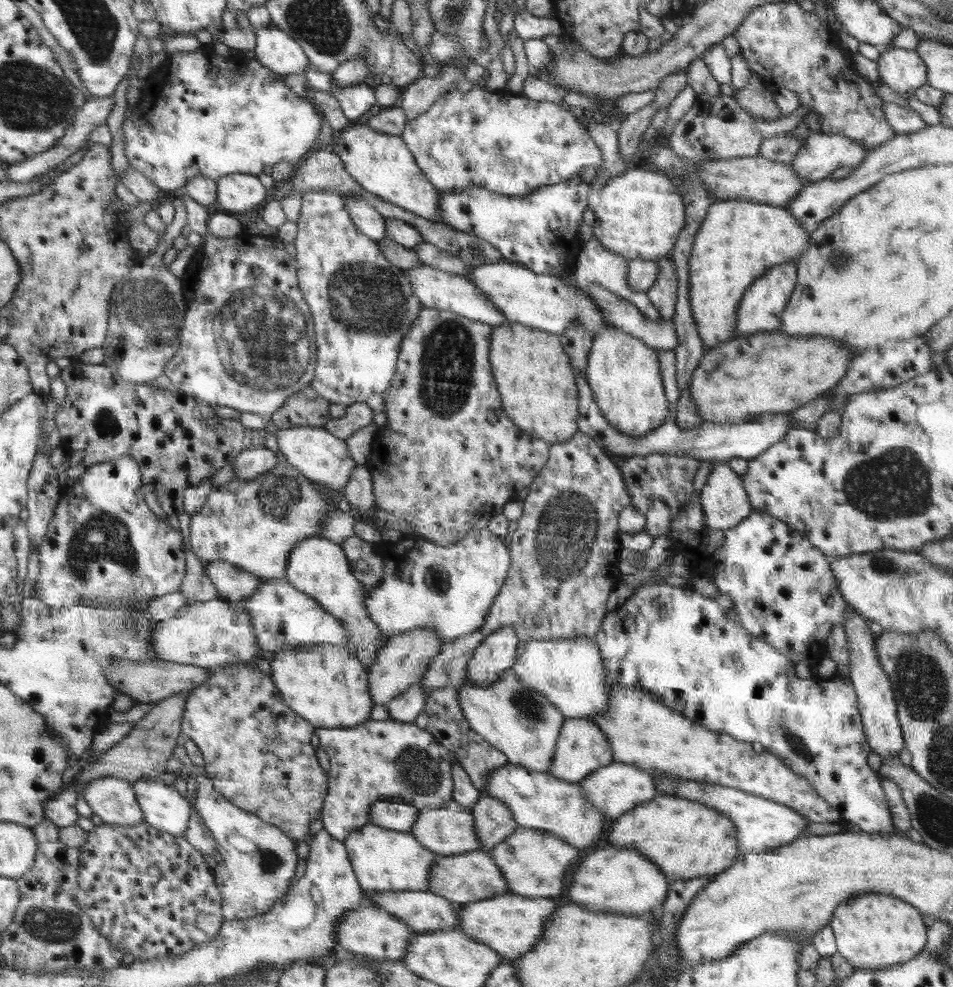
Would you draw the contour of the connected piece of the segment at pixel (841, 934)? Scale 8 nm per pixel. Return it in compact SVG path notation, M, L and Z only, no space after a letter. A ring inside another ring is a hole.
M874 892L853 897L837 906L829 925L837 953L854 969L880 970L902 965L926 947L926 926L921 912L892 895Z

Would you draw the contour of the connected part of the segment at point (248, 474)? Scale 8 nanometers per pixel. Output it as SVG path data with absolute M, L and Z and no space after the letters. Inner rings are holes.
M266 449L244 450L231 462L236 479L250 481L278 465L277 455Z

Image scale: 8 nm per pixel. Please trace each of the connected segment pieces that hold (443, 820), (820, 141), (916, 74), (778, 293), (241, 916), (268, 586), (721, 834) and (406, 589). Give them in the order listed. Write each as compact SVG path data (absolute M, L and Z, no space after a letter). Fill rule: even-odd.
M454 800L438 808L422 808L419 811L414 824L408 830L410 834L416 835L416 839L422 846L441 855L455 855L484 850L478 831L476 831L476 819L472 811L467 810L461 803Z
M815 133L797 150L791 165L809 183L821 181L833 170L860 165L870 154L870 148L844 134Z
M899 47L882 50L877 69L879 81L904 99L912 98L917 88L927 84L926 65L916 50Z
M797 262L778 265L753 282L745 292L737 310L736 330L738 335L772 332L780 328L785 306L797 286Z
M197 778L198 788L191 800L193 810L203 819L217 842L217 851L224 861L214 871L214 878L224 898L225 921L240 921L258 917L287 894L295 879L298 864L298 843L277 826L264 822L225 799L208 778ZM248 840L252 846L246 846Z
M267 580L253 596L237 602L253 615L254 631L262 650L277 653L284 649L298 649L306 645L336 644L350 647L357 657L354 644L349 641L345 626L309 594L298 591L285 580Z
M656 796L652 801L645 802L629 810L628 813L624 813L610 826L610 834L606 836L606 841L603 844L608 845L606 843L608 840L610 841L609 845L631 848L648 855L654 863L662 868L665 877L670 882L687 881L698 877L712 878L717 874L724 873L740 856L736 823L728 815L706 806L705 803L688 798L684 800L678 796Z
M487 528L473 530L468 536L448 546L434 544L420 536L408 544L390 545L386 541L379 541L374 545L376 554L384 559L385 574L382 577L385 578L382 578L380 586L366 591L366 607L370 617L380 626L381 634L387 638L418 628L433 627L440 634L442 646L445 646L465 634L481 630L512 566L505 539L497 537Z

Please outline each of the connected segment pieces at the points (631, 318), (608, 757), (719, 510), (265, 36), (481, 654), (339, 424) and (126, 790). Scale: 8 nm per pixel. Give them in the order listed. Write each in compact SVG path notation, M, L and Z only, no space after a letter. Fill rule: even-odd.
M590 285L589 288L584 288L584 291L594 298L601 310L604 310L604 315L608 317L612 326L642 339L654 350L673 351L675 349L677 336L672 320L651 321L629 300L600 285Z
M582 717L566 719L557 741L554 762L552 762L552 766L547 770L547 773L568 782L581 782L589 774L612 763L613 758L613 749L608 741L608 735L598 727L598 724Z
M726 461L714 462L699 494L705 522L712 530L734 529L753 513L741 476Z
M275 25L255 31L255 59L282 79L287 74L306 74L311 62L293 36Z
M505 626L486 637L477 646L468 664L468 681L473 685L492 685L509 671L517 660L520 639L517 631Z
M366 402L349 405L348 412L340 418L330 418L328 424L323 428L330 434L336 435L338 439L348 439L351 434L358 432L364 426L372 423L373 410Z
M105 776L92 780L81 794L104 823L134 826L143 822L133 785L126 779Z

